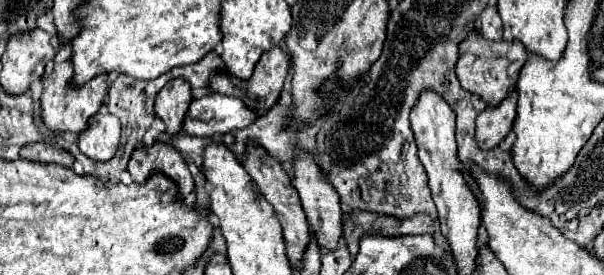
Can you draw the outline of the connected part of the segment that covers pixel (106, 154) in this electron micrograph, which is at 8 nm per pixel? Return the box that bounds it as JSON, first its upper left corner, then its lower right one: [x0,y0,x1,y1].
[78,113,120,161]

